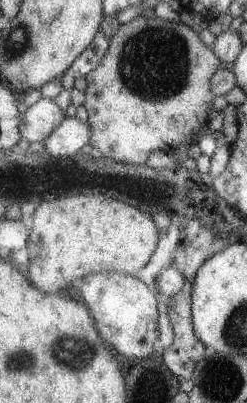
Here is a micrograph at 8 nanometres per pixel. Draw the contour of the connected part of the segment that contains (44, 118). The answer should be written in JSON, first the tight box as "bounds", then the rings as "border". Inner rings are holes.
{"bounds":[18,97,65,144],"border":[[[39,97],[20,114],[18,131],[29,144],[43,140],[65,117],[53,99]]]}

